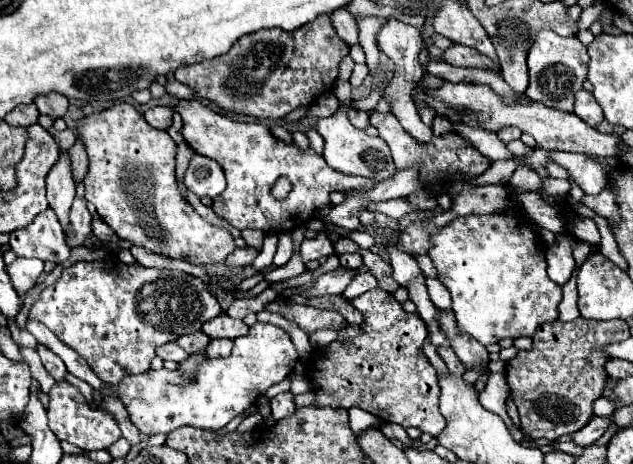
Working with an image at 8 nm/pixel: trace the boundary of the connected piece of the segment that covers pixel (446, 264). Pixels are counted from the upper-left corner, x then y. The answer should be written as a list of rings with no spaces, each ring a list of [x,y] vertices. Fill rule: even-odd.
[[[516,208],[516,212],[504,210],[502,214],[468,214],[452,220],[430,236],[432,248],[428,250],[428,256],[438,270],[438,280],[452,296],[452,312],[456,314],[458,328],[484,346],[500,342],[506,336],[532,336],[540,324],[558,320],[562,288],[546,274],[544,246],[536,242],[536,230],[532,226],[534,224],[520,212],[520,208]]]

